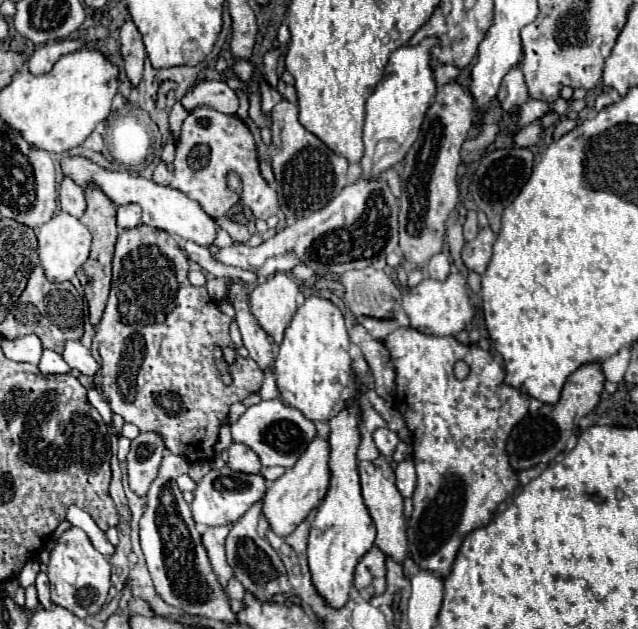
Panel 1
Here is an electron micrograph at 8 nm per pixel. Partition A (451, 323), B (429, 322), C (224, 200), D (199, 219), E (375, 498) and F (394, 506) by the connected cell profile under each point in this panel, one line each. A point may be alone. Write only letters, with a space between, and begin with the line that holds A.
A B
C
D
E F

